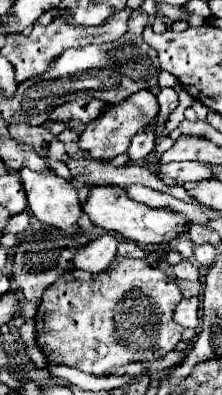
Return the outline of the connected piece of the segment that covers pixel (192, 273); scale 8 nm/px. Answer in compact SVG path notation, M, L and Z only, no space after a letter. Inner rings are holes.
M186 259L174 267L174 273L176 273L176 279L186 279L186 281L194 281L200 277L198 267Z

